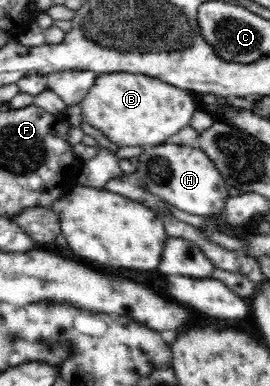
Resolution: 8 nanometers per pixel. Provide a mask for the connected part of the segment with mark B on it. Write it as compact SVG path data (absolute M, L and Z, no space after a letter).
M131 72L105 73L98 75L87 96L81 102L81 114L85 123L99 129L109 141L117 143L119 147L143 147L147 144L155 146L165 143L169 136L177 134L183 126L189 124L193 114L201 109L198 102L195 104L195 100L198 98L191 91L179 90L159 78Z

